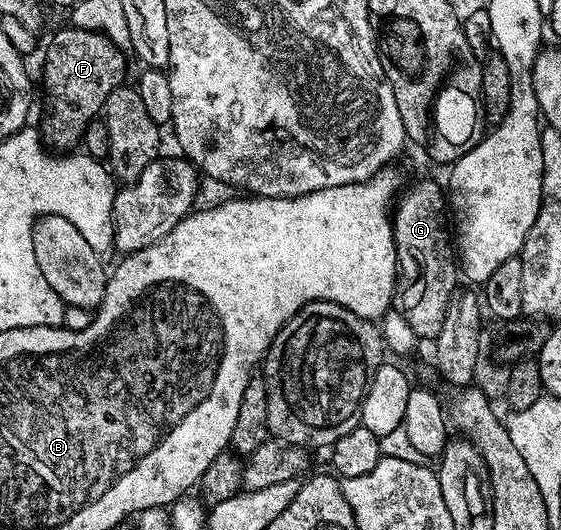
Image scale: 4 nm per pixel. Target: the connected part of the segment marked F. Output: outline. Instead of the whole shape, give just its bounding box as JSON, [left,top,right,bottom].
[40,26,127,153]

